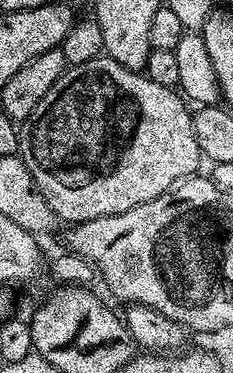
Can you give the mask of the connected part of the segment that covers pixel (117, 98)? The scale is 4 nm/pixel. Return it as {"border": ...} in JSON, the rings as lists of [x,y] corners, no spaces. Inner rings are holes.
{"border":[[[104,54],[97,57],[96,60],[70,65],[67,71],[61,74],[61,78],[57,78],[57,82],[53,82],[53,86],[49,86],[49,94],[45,94],[45,98],[41,98],[41,102],[37,102],[37,110],[33,110],[33,114],[29,114],[29,118],[22,121],[18,155],[29,168],[29,173],[35,179],[40,194],[44,196],[45,202],[51,207],[55,216],[60,221],[68,220],[68,225],[71,226],[83,224],[93,218],[125,214],[125,210],[133,210],[133,206],[141,206],[145,202],[165,194],[180,180],[196,175],[200,171],[201,153],[197,138],[194,136],[192,115],[193,112],[188,101],[175,88],[166,88],[159,85],[158,82],[153,82],[142,71],[130,72],[125,66],[121,66],[110,56]]]}

